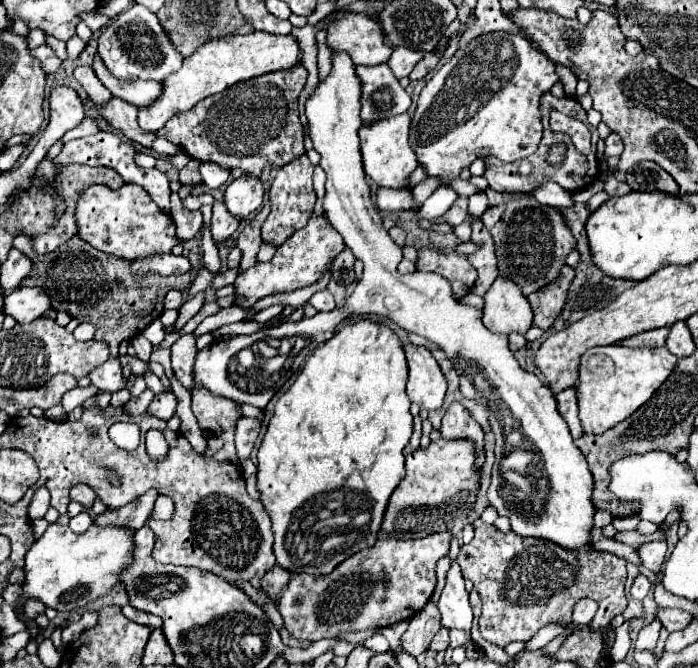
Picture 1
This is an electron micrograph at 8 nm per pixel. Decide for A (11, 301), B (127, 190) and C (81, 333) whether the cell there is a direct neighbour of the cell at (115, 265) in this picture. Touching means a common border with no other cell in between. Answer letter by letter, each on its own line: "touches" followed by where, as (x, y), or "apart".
A: touches (42, 289)
B: touches (102, 250)
C: touches (91, 323)

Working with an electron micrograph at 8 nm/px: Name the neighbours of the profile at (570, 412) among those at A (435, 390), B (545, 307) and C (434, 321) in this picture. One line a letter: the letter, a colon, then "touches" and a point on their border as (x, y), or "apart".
A: apart
B: apart
C: touches (563, 417)

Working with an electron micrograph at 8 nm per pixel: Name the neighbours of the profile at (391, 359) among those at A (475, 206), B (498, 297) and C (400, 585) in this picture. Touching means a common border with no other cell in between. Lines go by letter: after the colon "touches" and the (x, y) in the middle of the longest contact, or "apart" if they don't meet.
A: apart
B: apart
C: touches (337, 565)

